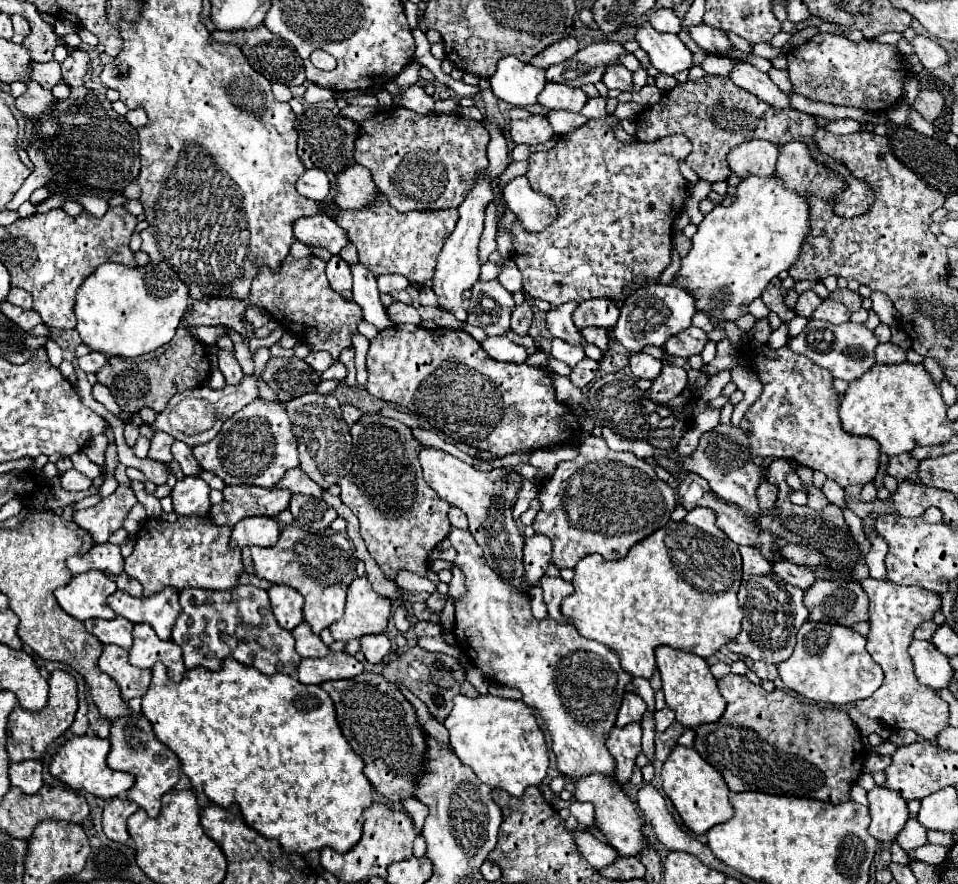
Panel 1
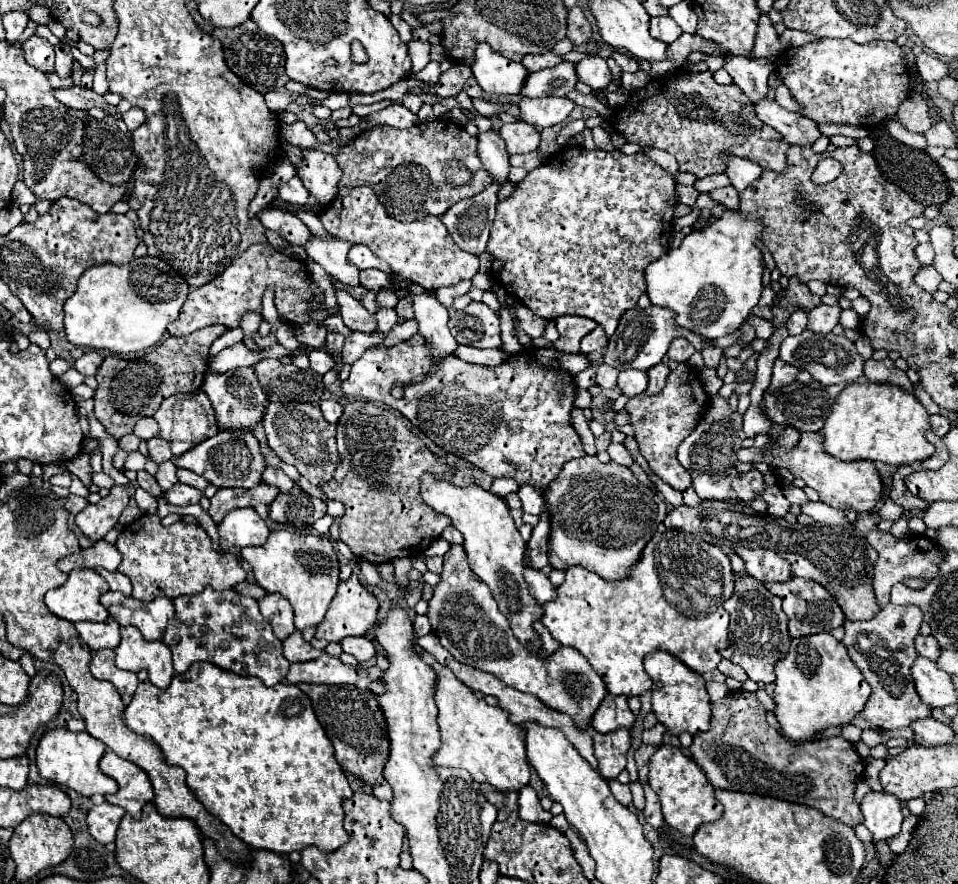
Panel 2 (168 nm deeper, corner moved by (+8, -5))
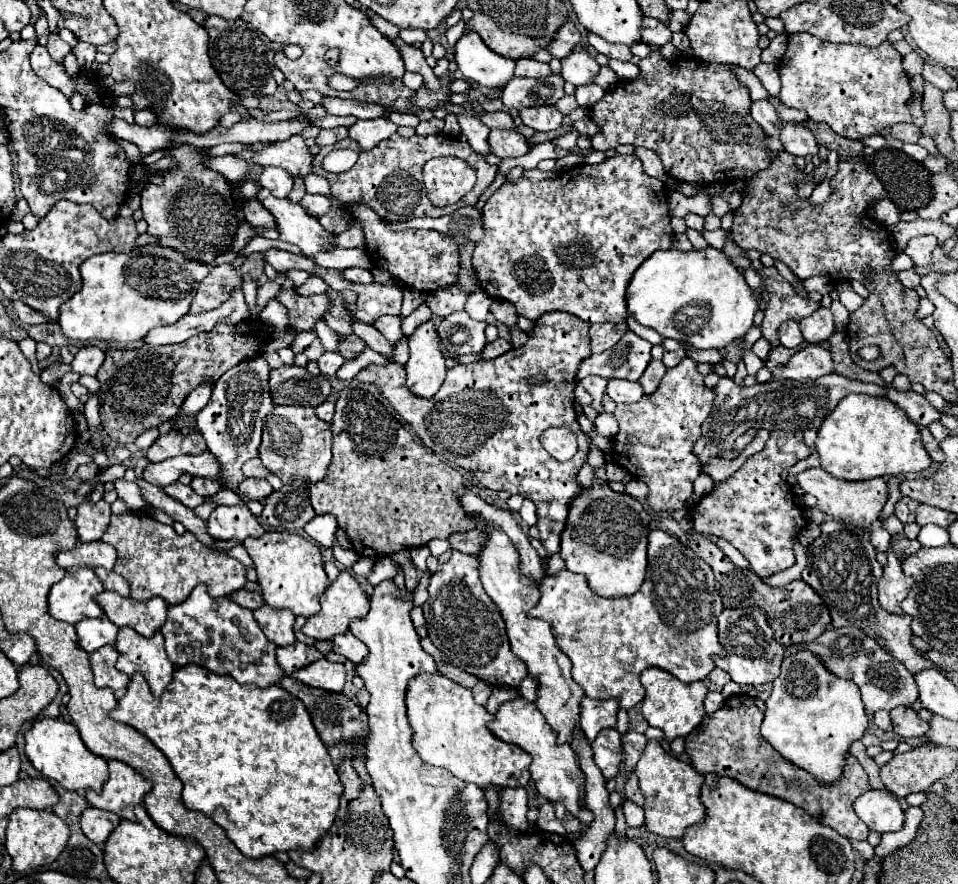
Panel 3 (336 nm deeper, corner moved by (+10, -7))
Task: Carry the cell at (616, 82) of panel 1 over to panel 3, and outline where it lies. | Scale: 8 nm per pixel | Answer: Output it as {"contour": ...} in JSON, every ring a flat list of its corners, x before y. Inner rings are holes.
{"contour":[[572,52,562,60,562,76,574,86,592,84,600,72,600,64,588,52]]}

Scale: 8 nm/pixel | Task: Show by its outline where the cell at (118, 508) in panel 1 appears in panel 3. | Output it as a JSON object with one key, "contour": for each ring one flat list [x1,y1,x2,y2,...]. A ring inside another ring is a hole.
{"contour":[[86,500,78,506,78,516,76,516,76,530,78,538,82,542,92,542,100,540,102,534,106,532,110,524,110,504,106,500,92,502]]}

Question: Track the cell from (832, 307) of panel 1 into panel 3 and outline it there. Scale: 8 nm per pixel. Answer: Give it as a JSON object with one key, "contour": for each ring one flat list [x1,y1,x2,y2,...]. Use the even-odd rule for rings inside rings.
{"contour":[[818,308,808,318,800,320,800,330,806,342,822,342,828,340,834,332,834,318,830,308]]}

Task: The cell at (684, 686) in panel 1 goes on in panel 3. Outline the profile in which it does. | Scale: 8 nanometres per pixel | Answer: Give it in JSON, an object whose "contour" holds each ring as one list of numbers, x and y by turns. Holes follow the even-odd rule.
{"contour":[[646,668,640,674,640,682,646,688,646,696,642,702,642,714,650,726,656,726,664,732,664,738,668,742,672,742,678,736,688,736,702,722,702,716,704,716,702,702,708,692,704,682,684,684,662,668]]}

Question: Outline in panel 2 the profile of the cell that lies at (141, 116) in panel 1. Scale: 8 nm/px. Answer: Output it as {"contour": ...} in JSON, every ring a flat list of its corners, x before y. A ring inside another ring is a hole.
{"contour":[[130,108,126,114,124,114,124,124,128,126,130,132,134,132,142,122,146,122,146,114,138,108]]}

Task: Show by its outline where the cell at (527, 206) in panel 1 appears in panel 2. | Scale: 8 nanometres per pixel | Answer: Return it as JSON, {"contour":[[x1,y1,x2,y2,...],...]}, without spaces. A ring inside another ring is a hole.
{"contour":[[488,130,488,132,480,132,476,138,478,138,478,156,482,164,496,182,500,180,502,184,506,184,510,164,502,136,496,130]]}

